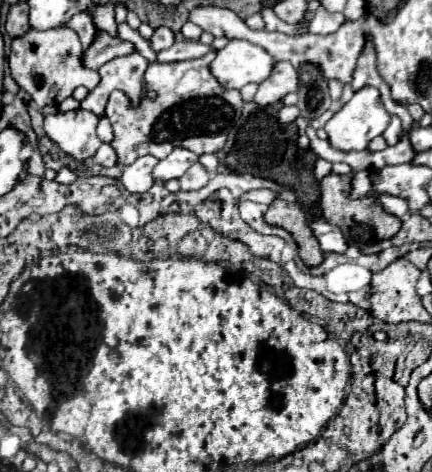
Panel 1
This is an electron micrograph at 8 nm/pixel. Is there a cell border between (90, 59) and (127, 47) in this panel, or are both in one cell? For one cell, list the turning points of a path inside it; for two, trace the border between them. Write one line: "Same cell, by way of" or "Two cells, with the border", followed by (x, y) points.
Same cell, by way of (91, 60)

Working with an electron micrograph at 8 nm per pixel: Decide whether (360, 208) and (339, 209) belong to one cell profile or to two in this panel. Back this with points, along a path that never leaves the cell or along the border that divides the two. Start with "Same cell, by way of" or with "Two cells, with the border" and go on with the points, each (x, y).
Same cell, by way of (349, 211)

